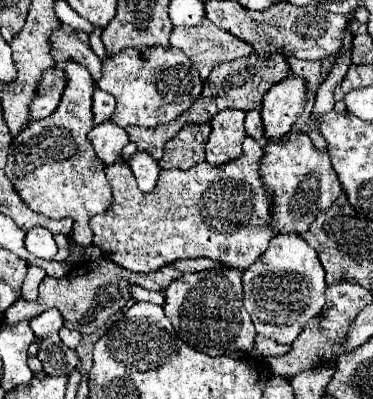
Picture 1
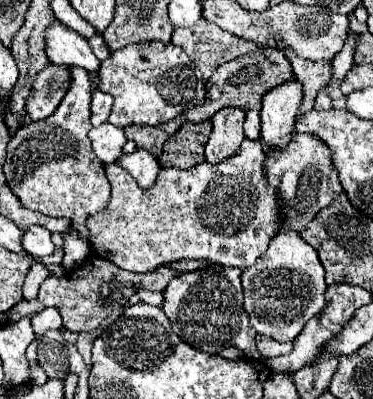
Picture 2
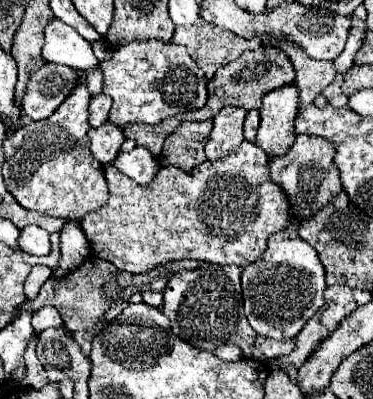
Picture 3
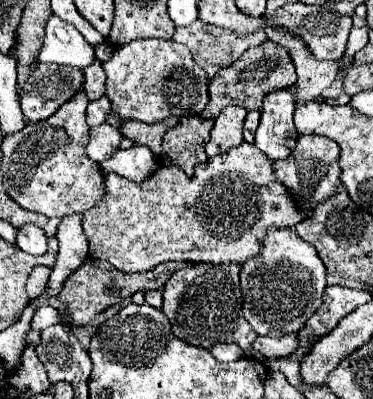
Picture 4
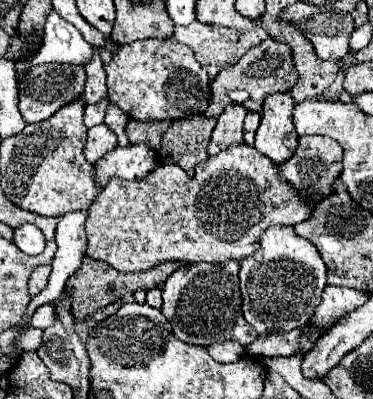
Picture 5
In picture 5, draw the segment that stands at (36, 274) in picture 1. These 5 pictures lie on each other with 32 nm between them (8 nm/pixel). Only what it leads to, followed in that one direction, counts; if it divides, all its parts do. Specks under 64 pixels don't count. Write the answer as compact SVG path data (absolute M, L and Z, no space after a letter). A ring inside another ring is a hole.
M38 266L38 268L32 272L30 282L28 282L28 286L30 286L30 296L36 296L36 294L40 294L40 292L46 288L48 276L50 276L50 266Z

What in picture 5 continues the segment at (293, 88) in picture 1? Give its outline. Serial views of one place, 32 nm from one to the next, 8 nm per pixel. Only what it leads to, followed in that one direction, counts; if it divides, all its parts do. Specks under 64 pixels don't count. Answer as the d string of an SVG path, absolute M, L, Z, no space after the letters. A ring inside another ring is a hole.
M290 92L272 94L264 102L262 122L256 132L256 150L268 156L274 164L286 162L298 144L298 134L292 124L294 100Z

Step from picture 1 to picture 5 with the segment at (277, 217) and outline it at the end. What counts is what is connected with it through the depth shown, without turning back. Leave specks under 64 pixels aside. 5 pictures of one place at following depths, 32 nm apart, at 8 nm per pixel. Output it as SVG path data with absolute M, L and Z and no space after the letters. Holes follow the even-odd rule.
M300 136L294 156L278 166L280 176L288 180L296 190L300 190L300 194L306 198L316 200L320 194L328 196L334 188L338 174L342 172L342 154L342 146L328 136Z

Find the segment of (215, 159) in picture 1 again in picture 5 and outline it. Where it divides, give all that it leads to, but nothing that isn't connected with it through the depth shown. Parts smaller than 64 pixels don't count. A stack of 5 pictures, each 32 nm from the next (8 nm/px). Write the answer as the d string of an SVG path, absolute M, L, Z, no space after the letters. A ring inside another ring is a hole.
M230 104L224 108L224 112L218 118L218 124L212 132L212 140L208 144L208 154L214 156L222 150L226 150L228 146L234 144L242 144L242 124L246 118L248 110L240 104Z

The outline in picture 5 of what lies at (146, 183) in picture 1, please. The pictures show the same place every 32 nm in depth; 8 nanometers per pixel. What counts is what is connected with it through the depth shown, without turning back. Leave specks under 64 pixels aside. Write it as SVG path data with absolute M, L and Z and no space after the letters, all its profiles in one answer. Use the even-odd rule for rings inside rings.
M130 144L126 148L116 146L112 152L104 154L100 162L94 162L96 186L104 188L112 176L140 180L156 166L158 166L158 156L147 145Z

